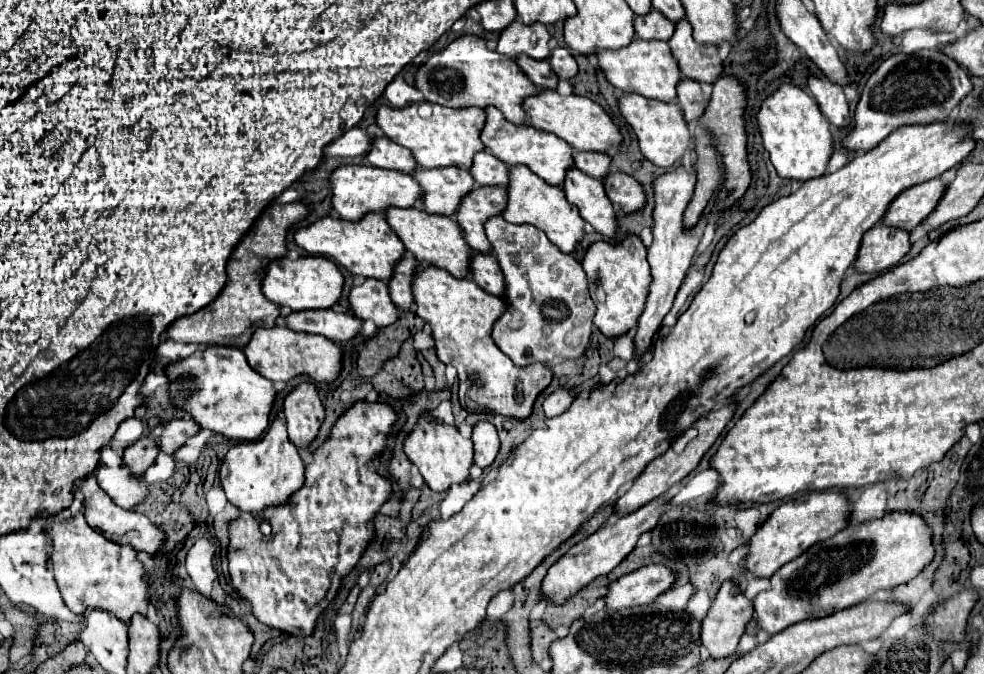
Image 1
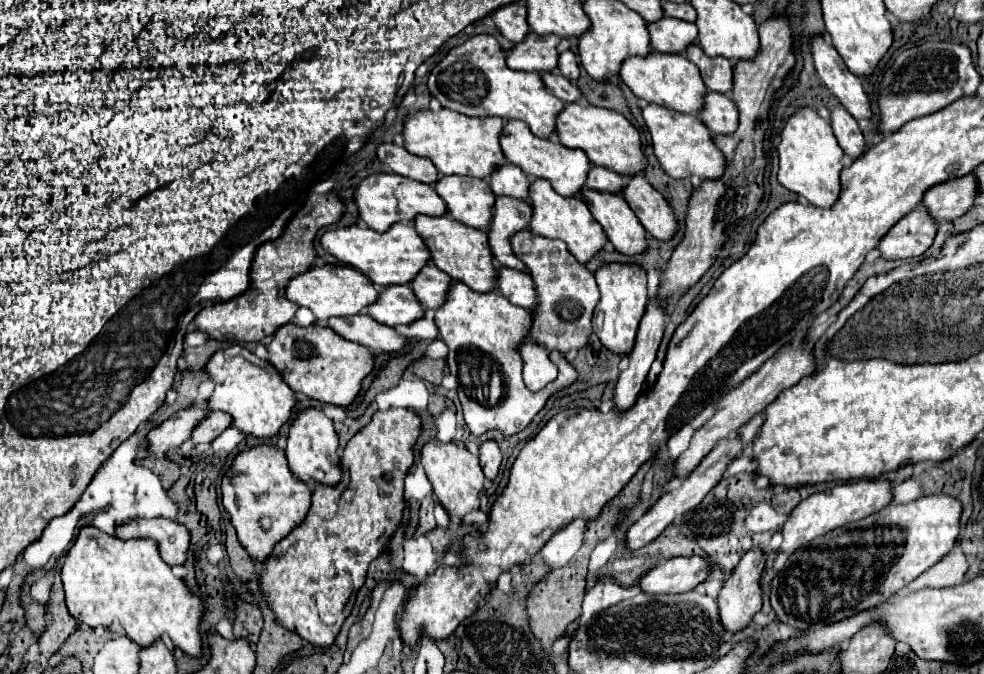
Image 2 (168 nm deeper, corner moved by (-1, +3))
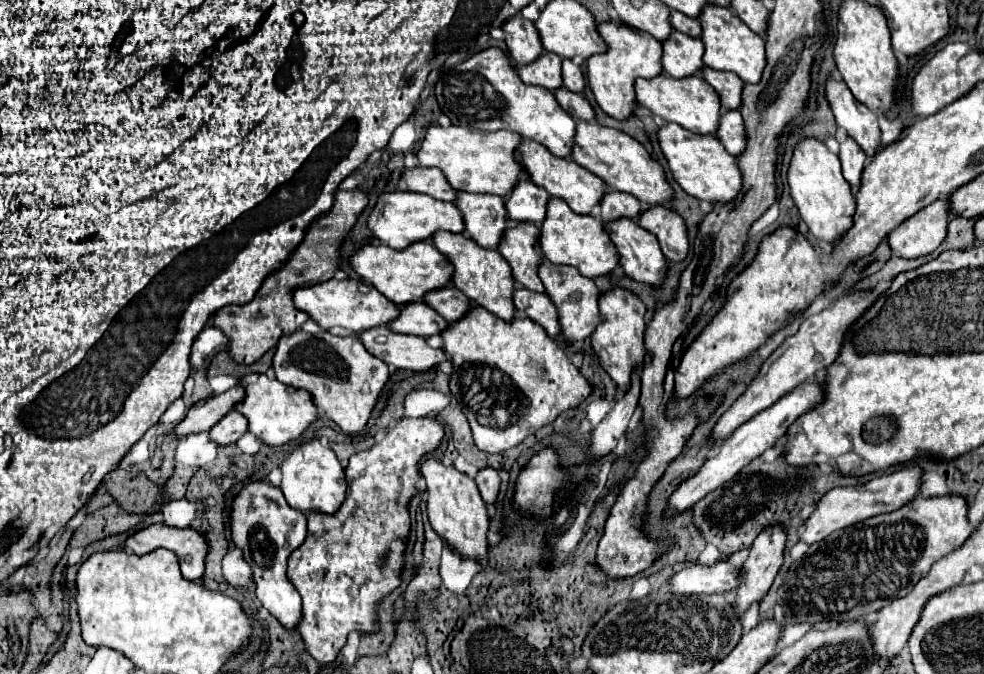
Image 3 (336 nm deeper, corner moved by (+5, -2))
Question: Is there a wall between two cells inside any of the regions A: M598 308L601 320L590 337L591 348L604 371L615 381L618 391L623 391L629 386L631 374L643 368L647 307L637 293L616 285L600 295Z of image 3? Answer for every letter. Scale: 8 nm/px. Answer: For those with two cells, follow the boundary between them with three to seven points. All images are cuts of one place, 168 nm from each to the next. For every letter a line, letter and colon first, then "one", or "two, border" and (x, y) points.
A: one

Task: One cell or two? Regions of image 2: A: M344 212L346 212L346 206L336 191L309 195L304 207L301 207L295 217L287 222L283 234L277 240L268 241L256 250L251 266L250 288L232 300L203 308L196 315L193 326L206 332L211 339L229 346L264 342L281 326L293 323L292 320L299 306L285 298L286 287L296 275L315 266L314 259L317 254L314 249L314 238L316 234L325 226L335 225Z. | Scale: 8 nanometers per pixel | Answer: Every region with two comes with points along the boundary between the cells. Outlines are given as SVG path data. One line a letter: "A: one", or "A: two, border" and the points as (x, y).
A: one

